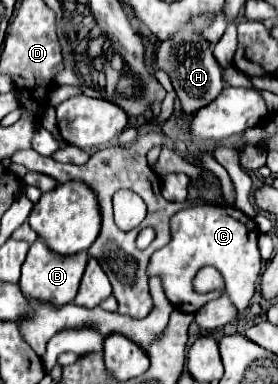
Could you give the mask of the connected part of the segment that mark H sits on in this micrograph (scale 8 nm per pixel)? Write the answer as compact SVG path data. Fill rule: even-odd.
M195 16L195 20L191 20L171 40L159 42L155 54L155 66L169 74L169 80L177 92L177 98L181 102L181 116L195 114L201 106L215 100L223 90L221 66L213 56L213 46L201 38L201 30L207 28L207 24L211 24L211 16Z

